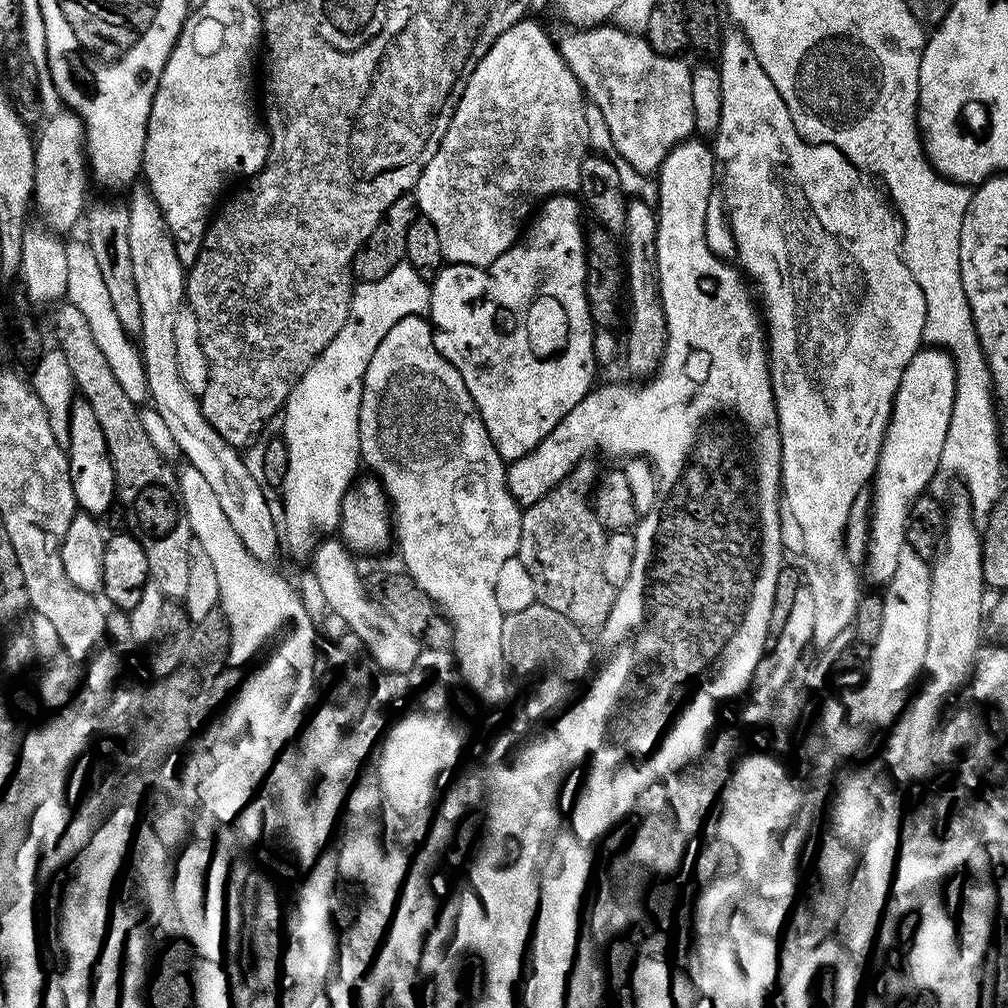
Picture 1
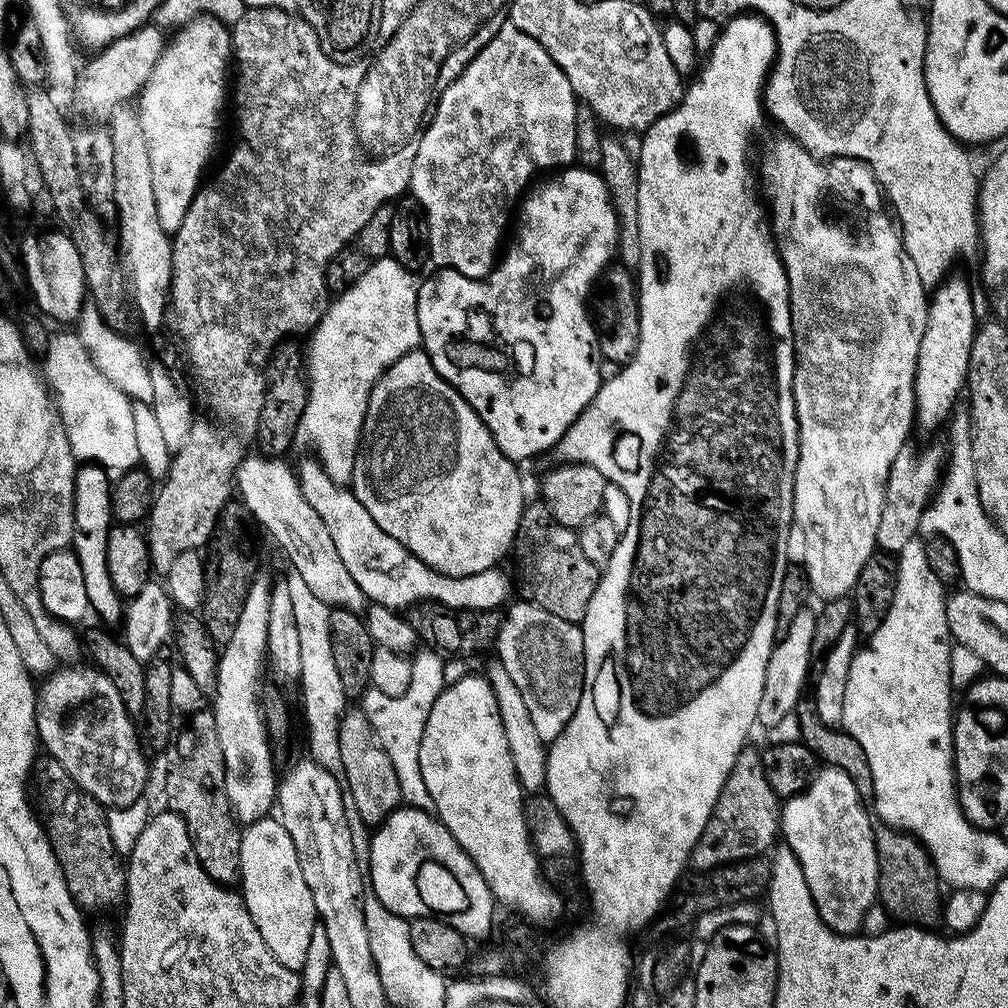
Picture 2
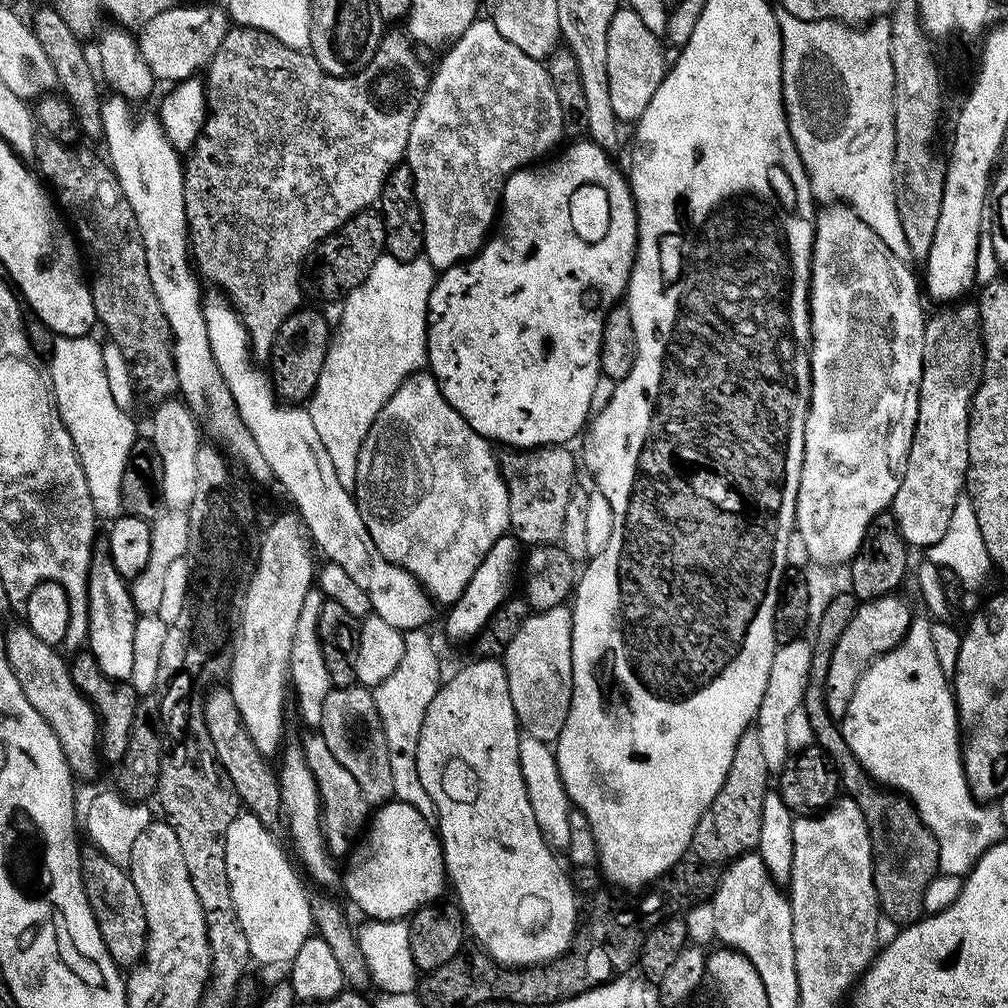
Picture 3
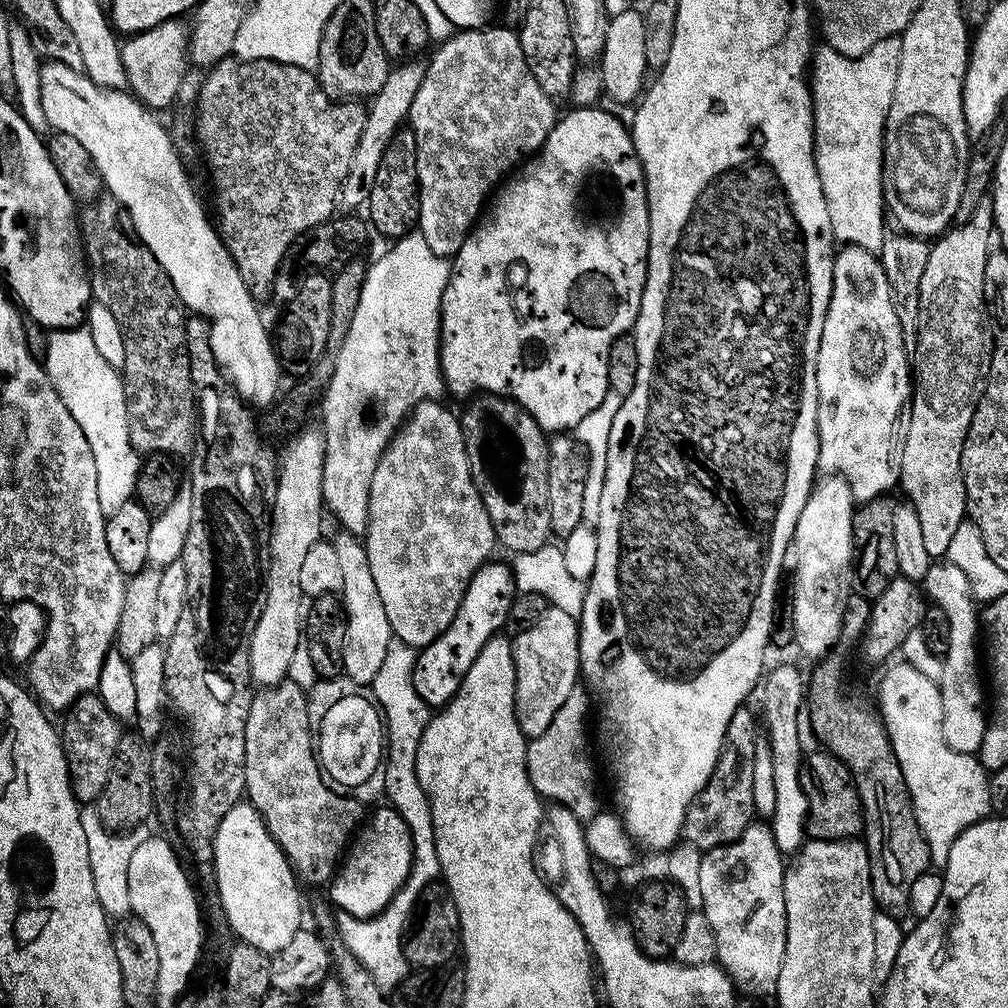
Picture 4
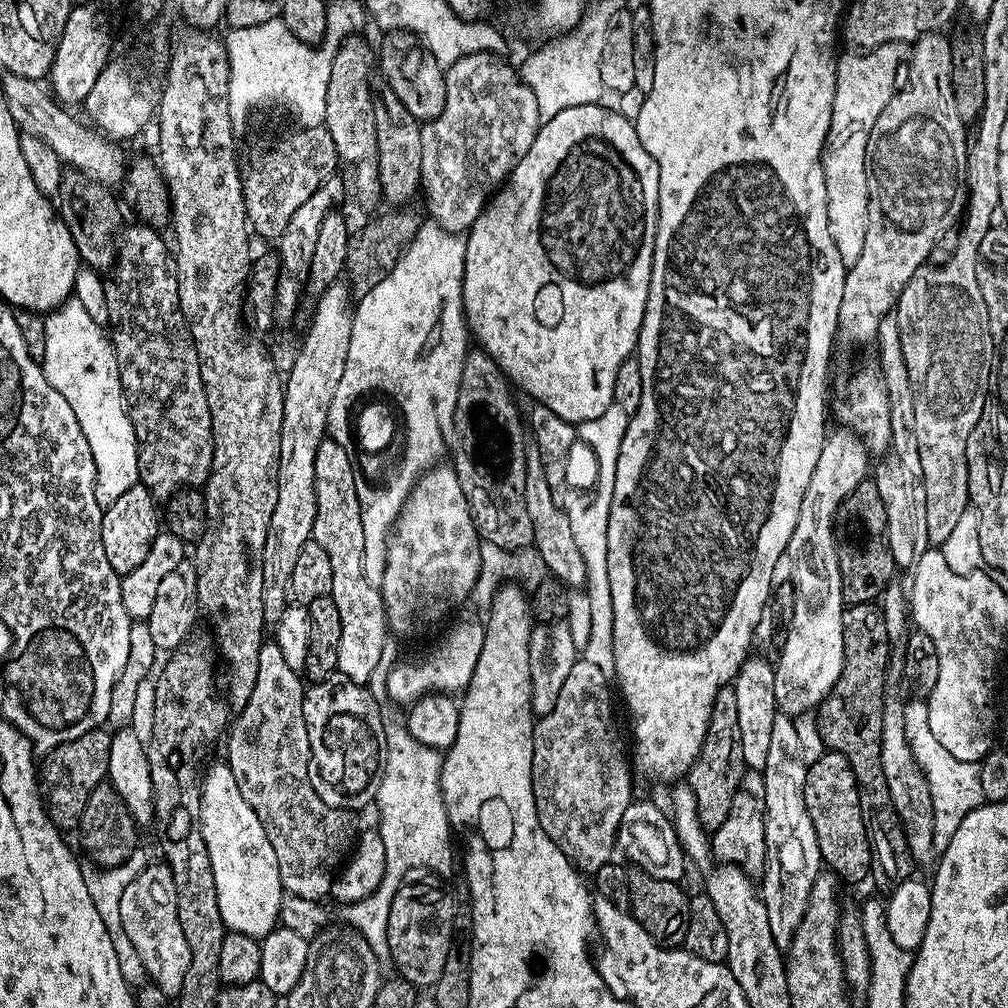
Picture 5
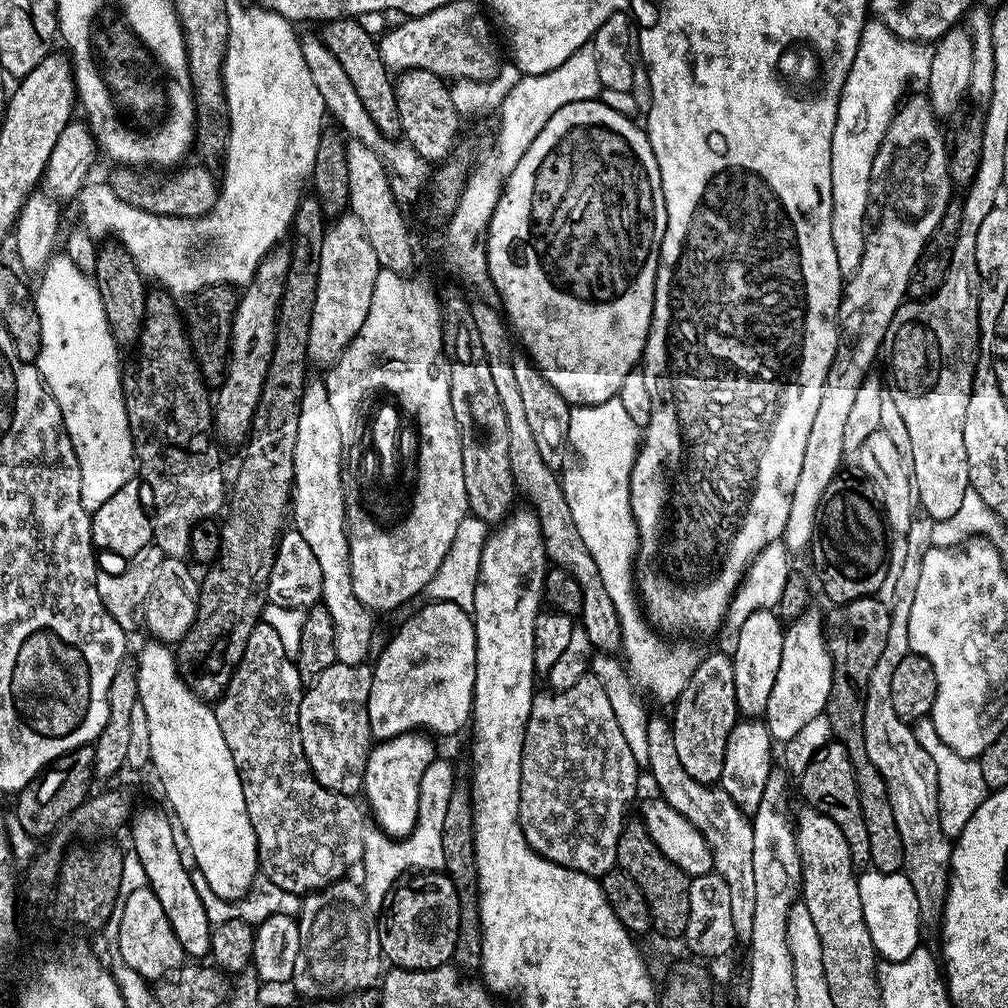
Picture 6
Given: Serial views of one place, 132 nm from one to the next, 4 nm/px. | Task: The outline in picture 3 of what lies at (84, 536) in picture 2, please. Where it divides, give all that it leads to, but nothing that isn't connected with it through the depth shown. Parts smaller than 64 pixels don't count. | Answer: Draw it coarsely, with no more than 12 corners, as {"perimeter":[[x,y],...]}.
{"perimeter":[[107,539],[92,546],[88,644],[112,680],[132,679],[138,619]]}

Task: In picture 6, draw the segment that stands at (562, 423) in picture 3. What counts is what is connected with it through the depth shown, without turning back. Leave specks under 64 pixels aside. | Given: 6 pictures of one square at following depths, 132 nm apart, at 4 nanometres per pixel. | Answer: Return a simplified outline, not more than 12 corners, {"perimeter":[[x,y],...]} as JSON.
{"perimeter":[[570,102],[508,172],[488,269],[569,406],[652,321],[647,131]]}

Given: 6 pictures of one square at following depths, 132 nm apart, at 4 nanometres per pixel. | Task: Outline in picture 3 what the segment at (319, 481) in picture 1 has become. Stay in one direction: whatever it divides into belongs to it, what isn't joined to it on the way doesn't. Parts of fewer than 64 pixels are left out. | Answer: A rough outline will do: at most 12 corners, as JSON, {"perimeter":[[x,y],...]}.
{"perimeter":[[427,258],[349,291],[307,405],[344,488],[428,359]]}

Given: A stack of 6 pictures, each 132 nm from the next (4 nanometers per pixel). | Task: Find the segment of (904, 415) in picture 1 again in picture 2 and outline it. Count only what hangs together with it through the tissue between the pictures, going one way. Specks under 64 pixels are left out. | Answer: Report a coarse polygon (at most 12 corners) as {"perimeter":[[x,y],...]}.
{"perimeter":[[957,274],[935,285],[918,346],[916,419],[951,417],[978,314]]}

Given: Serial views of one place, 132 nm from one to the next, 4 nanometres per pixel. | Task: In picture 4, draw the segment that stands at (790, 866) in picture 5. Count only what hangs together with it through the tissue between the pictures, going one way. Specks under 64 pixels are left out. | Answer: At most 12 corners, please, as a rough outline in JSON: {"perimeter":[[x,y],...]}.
{"perimeter":[[780,664],[762,680],[762,724],[774,762],[778,850],[805,843],[798,708],[806,676]]}

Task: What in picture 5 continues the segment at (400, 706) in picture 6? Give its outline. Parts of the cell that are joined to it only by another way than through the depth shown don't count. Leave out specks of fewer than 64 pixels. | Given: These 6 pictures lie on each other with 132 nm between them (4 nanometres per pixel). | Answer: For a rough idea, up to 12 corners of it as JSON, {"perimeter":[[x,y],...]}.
{"perimeter":[[455,617],[425,660],[388,672],[388,700],[409,706],[460,694],[482,654],[485,621]]}

